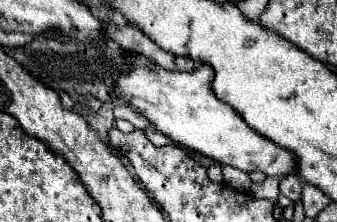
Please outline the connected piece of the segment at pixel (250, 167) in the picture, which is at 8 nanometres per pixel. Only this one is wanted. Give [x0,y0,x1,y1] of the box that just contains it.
[115,57,297,177]

